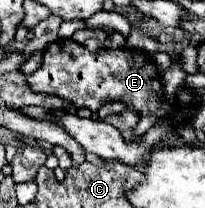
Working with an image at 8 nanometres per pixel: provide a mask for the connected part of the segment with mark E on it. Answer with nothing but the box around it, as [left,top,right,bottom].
[28,38,162,116]

